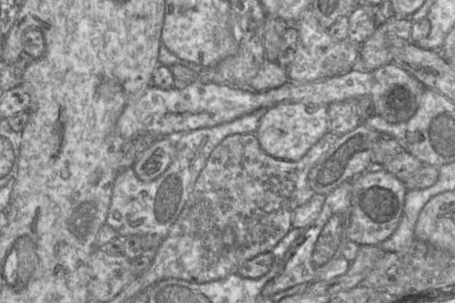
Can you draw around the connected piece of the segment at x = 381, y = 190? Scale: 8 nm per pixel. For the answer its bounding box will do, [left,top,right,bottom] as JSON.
[348,168,406,245]

